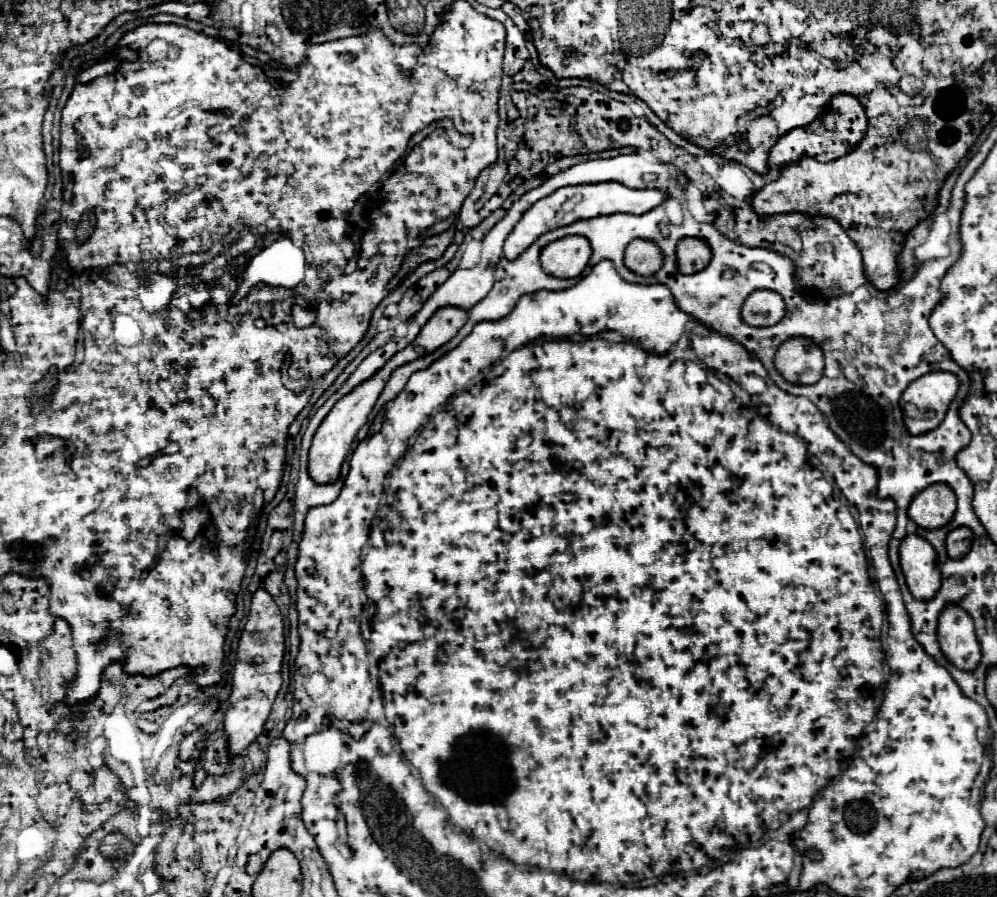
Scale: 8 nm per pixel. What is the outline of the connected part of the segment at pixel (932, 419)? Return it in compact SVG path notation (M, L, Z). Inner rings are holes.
M933 371L919 379L915 379L901 395L901 407L905 403L913 403L919 409L919 417L905 417L905 427L913 435L927 433L943 421L951 401L959 391L959 379L947 371Z

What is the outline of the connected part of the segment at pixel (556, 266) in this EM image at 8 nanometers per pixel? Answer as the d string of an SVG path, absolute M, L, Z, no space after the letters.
M569 235L549 243L541 251L543 271L561 279L577 277L583 273L591 257L591 245L581 235Z

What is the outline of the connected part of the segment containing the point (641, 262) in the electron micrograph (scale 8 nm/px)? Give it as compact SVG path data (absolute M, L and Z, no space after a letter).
M633 239L625 251L625 265L643 277L649 277L661 269L663 253L657 245L653 245L653 241Z

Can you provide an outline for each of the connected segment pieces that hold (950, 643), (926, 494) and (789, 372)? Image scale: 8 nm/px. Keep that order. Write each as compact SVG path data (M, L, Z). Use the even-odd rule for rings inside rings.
M949 603L939 613L937 639L945 657L959 669L973 671L981 659L973 617L959 605Z
M935 483L923 489L909 507L909 517L923 529L937 529L953 519L957 497L945 483Z
M791 337L781 343L775 355L775 367L789 383L817 383L823 375L823 365L821 347L809 337Z

